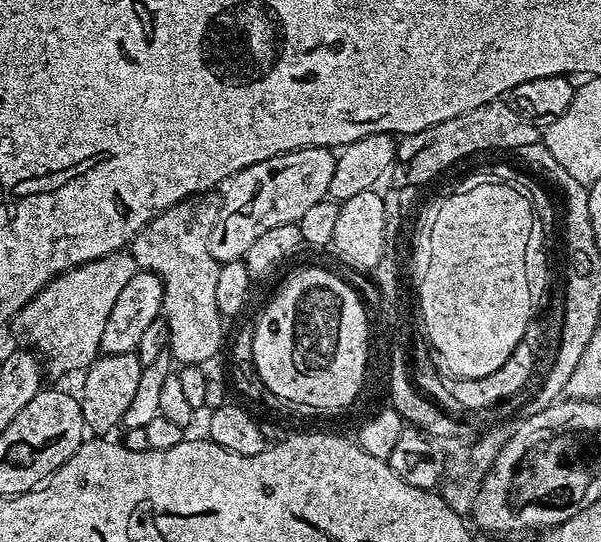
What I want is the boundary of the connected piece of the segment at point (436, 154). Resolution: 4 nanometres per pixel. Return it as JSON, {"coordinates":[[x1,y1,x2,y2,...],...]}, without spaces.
{"coordinates":[[499,98,484,105,482,109,468,110,456,118,448,118,448,122,433,124,428,130,401,137,398,152,394,155,393,183,418,188,429,180,436,179,445,168,452,167,457,160,462,160,473,152,486,152,489,148,520,150,524,146,539,143,539,140,539,125,530,117,517,112,513,104]]}

